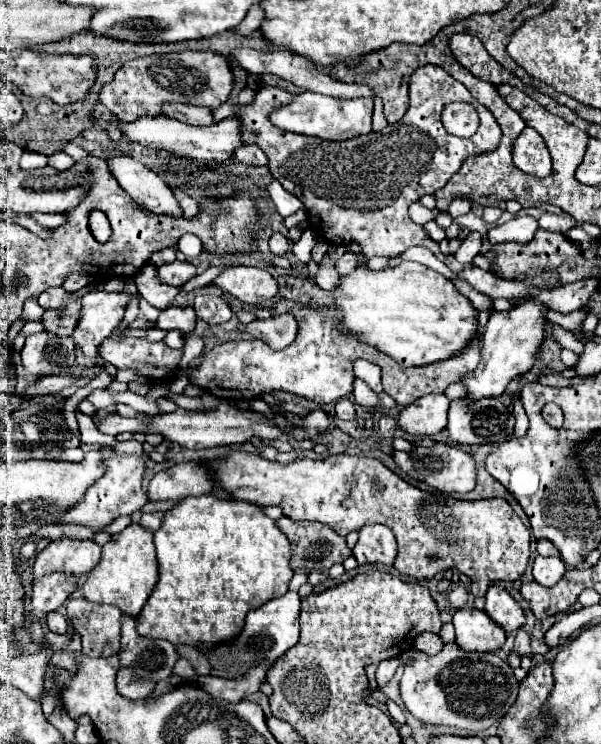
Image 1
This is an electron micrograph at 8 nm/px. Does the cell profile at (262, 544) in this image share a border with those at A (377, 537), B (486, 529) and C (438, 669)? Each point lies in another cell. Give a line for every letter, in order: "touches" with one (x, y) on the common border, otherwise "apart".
A: apart
B: touches (248, 501)
C: apart

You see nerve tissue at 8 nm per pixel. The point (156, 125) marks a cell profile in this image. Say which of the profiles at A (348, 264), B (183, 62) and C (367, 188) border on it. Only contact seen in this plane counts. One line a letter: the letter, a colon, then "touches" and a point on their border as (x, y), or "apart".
A: apart
B: touches (141, 117)
C: touches (241, 129)

